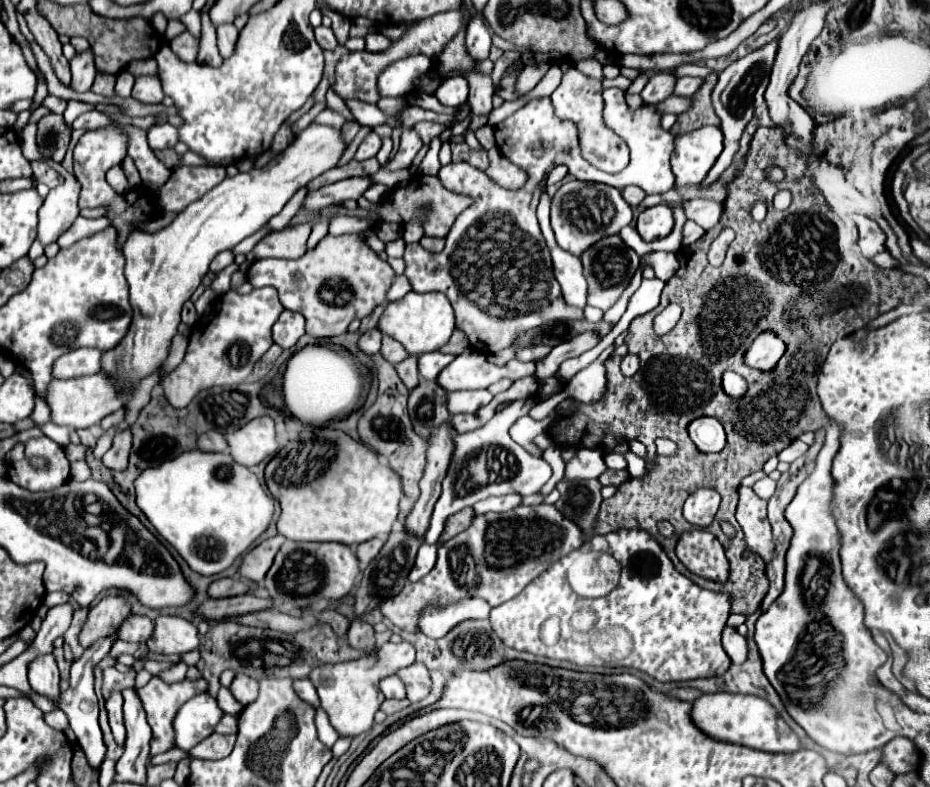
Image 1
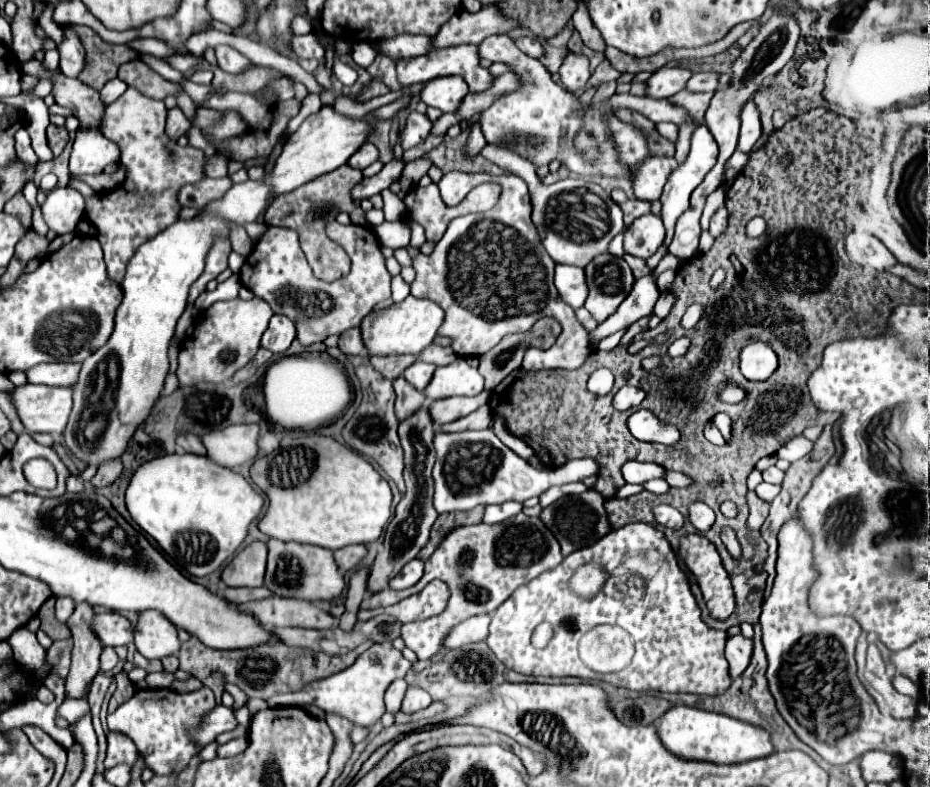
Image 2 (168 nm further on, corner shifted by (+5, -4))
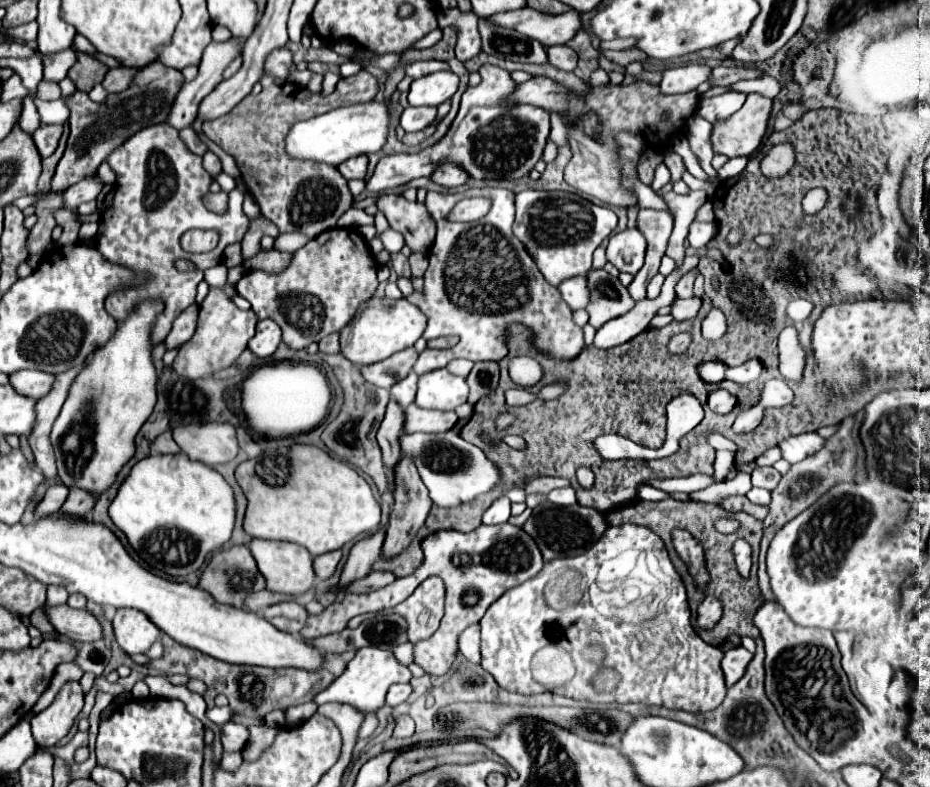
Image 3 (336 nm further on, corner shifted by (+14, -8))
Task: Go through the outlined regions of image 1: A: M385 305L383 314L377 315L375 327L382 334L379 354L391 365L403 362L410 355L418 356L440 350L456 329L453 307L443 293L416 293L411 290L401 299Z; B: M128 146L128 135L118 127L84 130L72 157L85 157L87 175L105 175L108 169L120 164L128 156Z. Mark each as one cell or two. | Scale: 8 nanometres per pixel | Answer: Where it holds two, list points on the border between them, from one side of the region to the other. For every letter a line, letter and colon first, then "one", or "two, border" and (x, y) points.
A: two, border (382, 334), (391, 336), (410, 354)
B: one

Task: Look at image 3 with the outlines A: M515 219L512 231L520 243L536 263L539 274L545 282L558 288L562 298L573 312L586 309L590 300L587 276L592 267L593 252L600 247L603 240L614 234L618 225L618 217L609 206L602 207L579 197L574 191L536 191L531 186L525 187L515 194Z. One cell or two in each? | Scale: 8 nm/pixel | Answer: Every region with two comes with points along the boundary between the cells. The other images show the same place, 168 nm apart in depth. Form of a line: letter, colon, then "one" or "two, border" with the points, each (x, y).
A: two, border (585, 276), (575, 275), (565, 278), (558, 287)

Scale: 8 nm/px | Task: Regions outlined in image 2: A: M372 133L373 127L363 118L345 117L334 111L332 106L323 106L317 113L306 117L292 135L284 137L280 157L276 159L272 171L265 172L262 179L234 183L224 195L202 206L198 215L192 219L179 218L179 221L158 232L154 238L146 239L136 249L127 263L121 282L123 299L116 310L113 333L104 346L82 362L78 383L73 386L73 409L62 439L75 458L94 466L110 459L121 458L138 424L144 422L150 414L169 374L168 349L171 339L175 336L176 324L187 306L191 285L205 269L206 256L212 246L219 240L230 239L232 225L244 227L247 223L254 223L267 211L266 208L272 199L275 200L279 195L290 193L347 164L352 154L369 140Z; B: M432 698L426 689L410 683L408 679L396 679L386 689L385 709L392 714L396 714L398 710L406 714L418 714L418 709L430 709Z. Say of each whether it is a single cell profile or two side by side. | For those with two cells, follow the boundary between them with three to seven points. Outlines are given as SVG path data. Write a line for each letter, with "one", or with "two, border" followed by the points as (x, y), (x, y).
A: one
B: two, border (409, 682), (406, 685), (400, 706), (401, 709)

